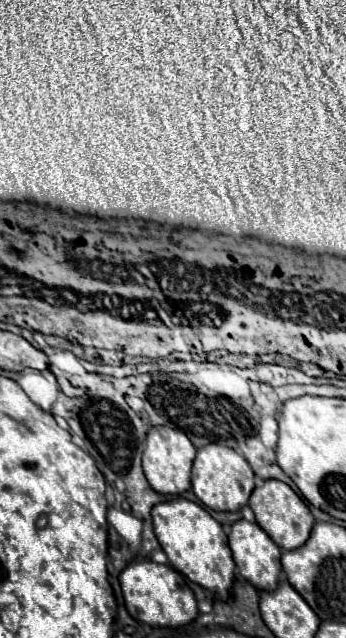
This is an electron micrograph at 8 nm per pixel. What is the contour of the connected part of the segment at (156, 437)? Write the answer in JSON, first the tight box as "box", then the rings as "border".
{"box":[142,427,196,495],"border":[[[150,427],[142,463],[144,463],[144,475],[156,493],[182,495],[190,491],[192,489],[190,469],[192,469],[194,457],[196,457],[196,447],[182,431],[176,431],[170,427]]]}

